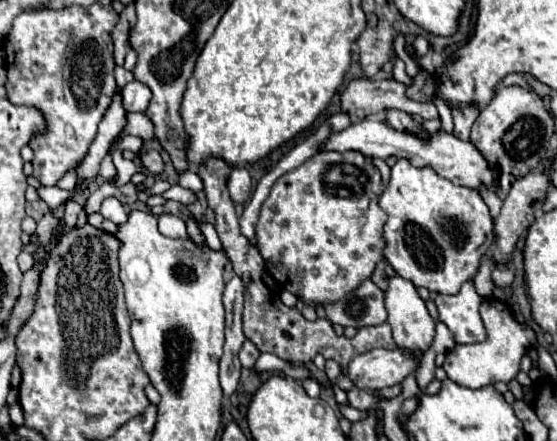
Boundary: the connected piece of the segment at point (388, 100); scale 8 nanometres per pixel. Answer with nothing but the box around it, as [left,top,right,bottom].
[341,78,439,120]

